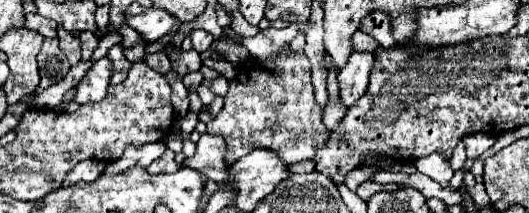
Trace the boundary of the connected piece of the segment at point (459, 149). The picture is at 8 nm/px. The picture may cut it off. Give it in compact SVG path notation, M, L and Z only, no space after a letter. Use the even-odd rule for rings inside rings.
M458 140L458 146L454 148L450 164L452 164L454 170L462 170L464 162L466 162L466 146L464 146L464 140Z

